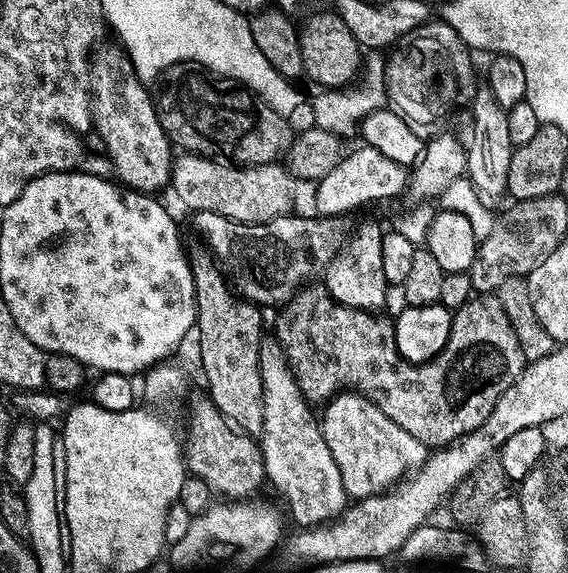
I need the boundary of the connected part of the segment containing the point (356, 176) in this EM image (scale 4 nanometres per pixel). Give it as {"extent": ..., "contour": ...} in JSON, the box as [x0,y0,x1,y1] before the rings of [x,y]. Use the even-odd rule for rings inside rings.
{"extent":[313,143,408,219],"contour":[[[365,143],[359,149],[348,152],[336,163],[332,171],[320,178],[313,186],[314,205],[326,219],[338,219],[341,213],[350,213],[361,205],[370,205],[373,201],[386,201],[389,197],[398,197],[408,189],[408,173],[403,166],[382,155]]]}

